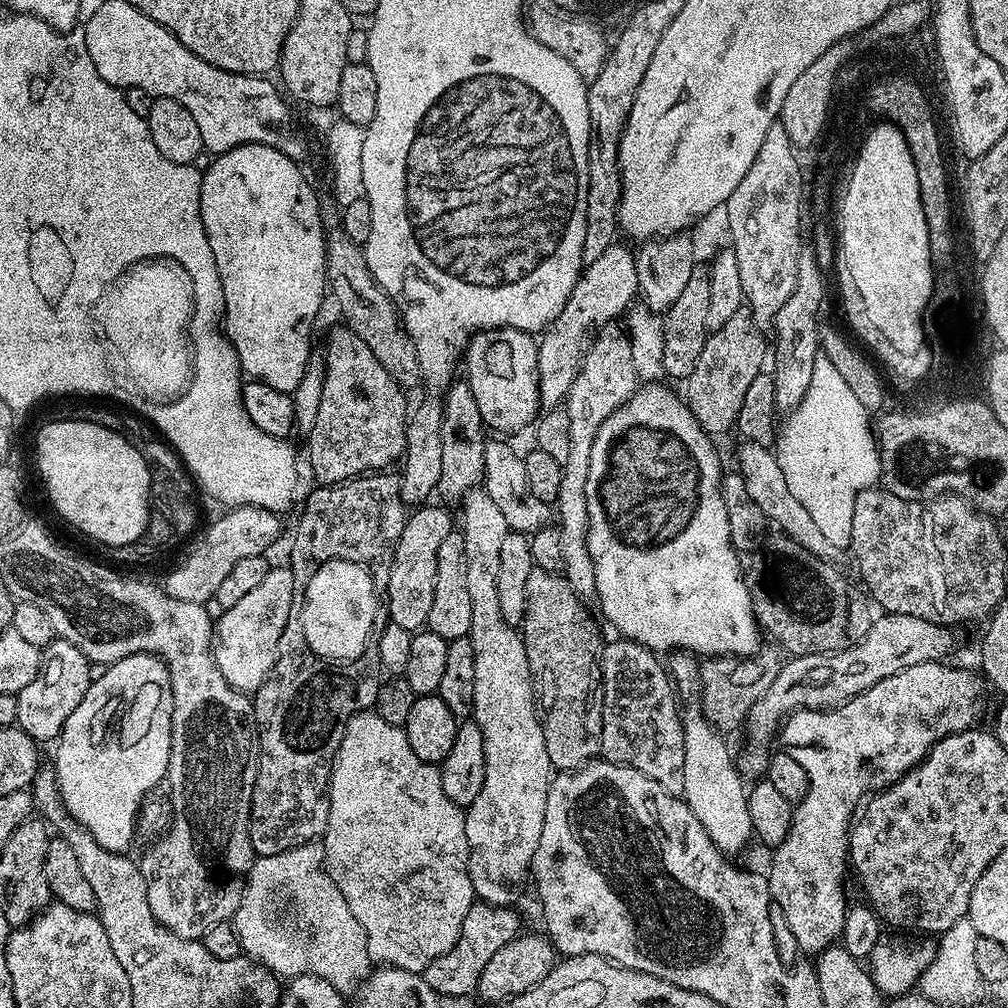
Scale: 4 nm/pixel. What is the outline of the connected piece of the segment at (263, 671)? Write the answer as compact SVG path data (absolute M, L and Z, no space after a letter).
M269 567L266 578L255 590L250 590L234 606L223 609L214 624L214 655L222 678L239 692L255 694L276 664L278 642L286 622L293 619L298 604L298 589L291 567Z

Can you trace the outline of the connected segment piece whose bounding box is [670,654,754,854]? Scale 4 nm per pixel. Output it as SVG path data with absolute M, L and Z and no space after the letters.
M676 654L671 657L670 675L674 687L682 701L680 720L684 723L684 745L686 746L686 770L684 771L684 791L682 798L694 810L694 816L702 822L706 834L725 854L740 852L753 839L748 792L734 752L728 749L723 735L717 732L709 720L704 718L704 709L698 699L700 691L700 666L692 654Z

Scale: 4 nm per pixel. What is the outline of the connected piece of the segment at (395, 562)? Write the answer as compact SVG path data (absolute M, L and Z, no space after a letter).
M425 503L407 513L402 538L398 538L396 553L392 559L390 582L386 599L388 599L388 617L393 624L402 626L410 633L421 631L428 623L430 606L434 603L434 584L438 574L438 550L446 534L454 530L454 516L439 503Z

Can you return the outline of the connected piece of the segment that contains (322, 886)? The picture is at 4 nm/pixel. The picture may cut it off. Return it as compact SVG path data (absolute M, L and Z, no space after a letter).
M320 842L294 846L282 854L256 856L248 871L248 879L244 882L240 905L230 923L236 927L241 953L249 960L255 960L257 964L269 968L277 978L326 978L330 986L344 994L347 993L347 988L355 989L373 967L366 946L366 930L362 930L362 922L350 914L346 898L342 898L338 886L334 886L328 877L328 870L324 867L324 845Z

